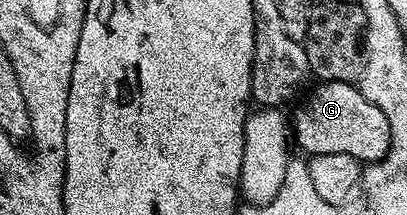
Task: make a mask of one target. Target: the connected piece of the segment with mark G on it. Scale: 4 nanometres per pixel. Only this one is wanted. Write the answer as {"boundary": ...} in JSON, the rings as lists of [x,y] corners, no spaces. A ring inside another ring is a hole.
{"boundary":[[[320,81],[315,85],[317,86],[291,116],[291,132],[296,147],[298,144],[309,156],[343,152],[345,155],[355,156],[363,164],[378,162],[384,158],[390,148],[390,124],[387,121],[387,116],[375,104],[371,104],[354,83]]]}

